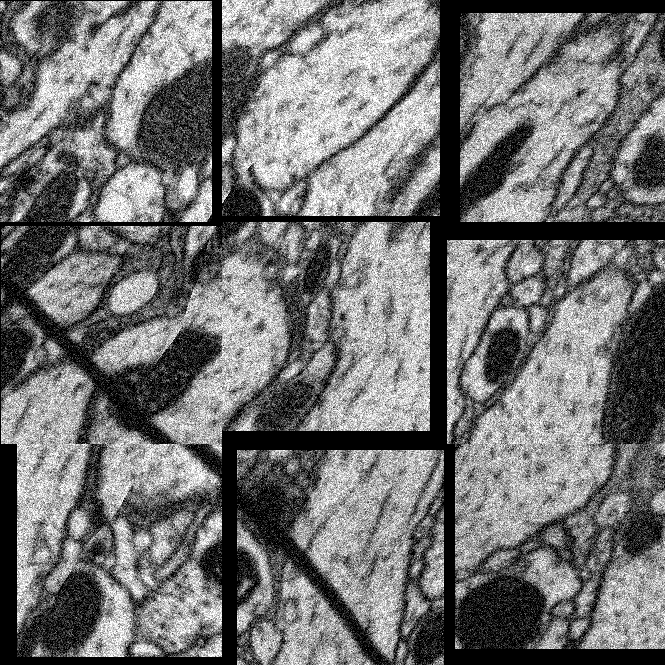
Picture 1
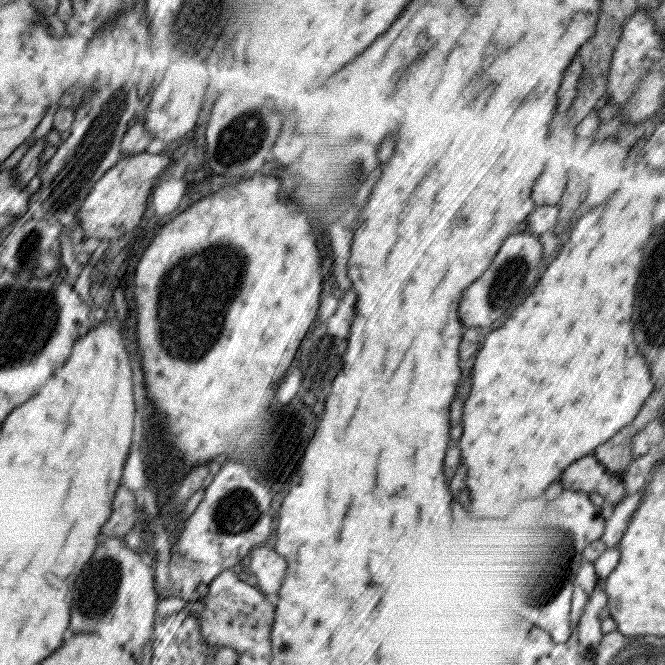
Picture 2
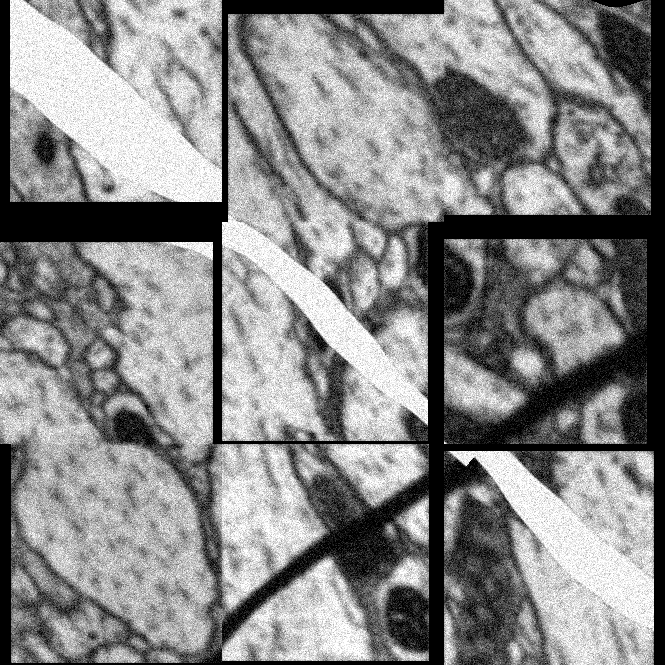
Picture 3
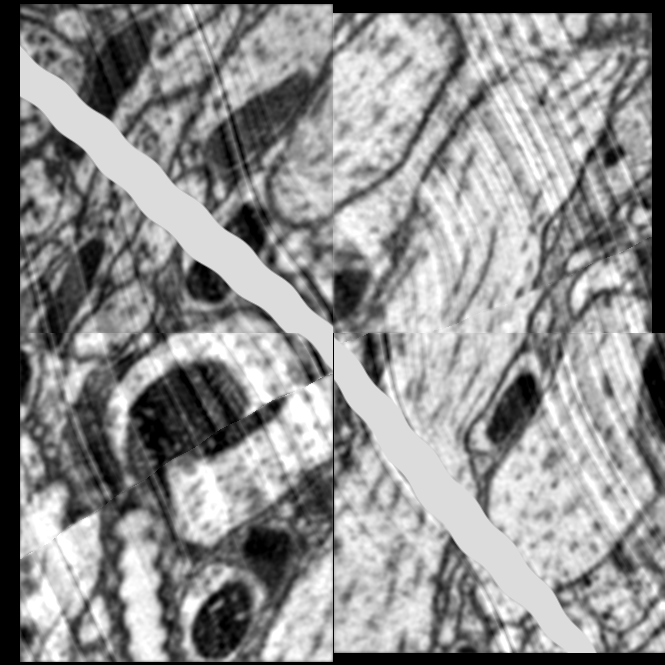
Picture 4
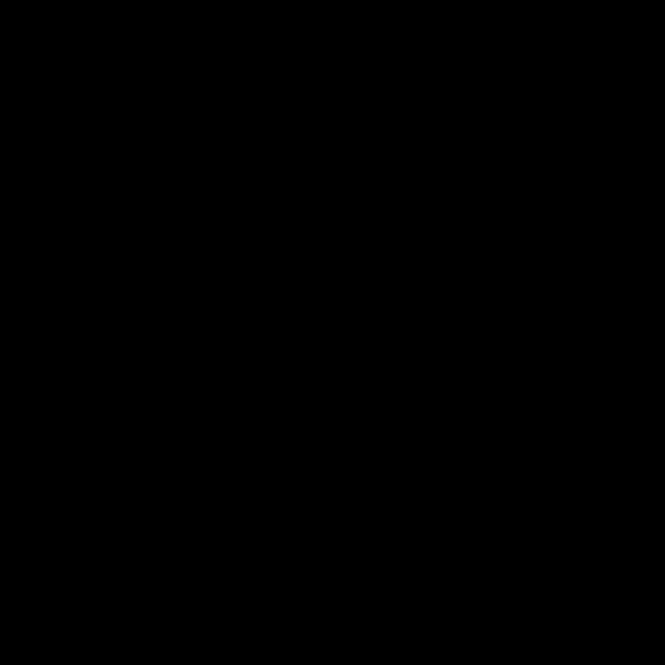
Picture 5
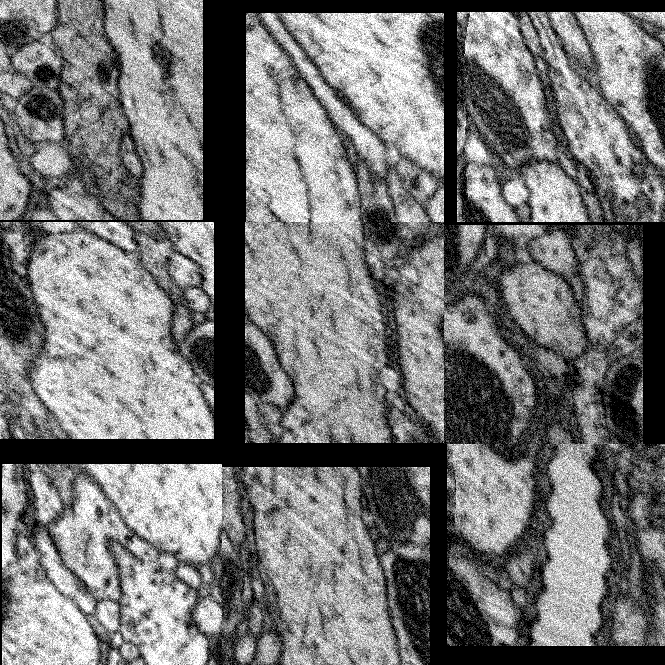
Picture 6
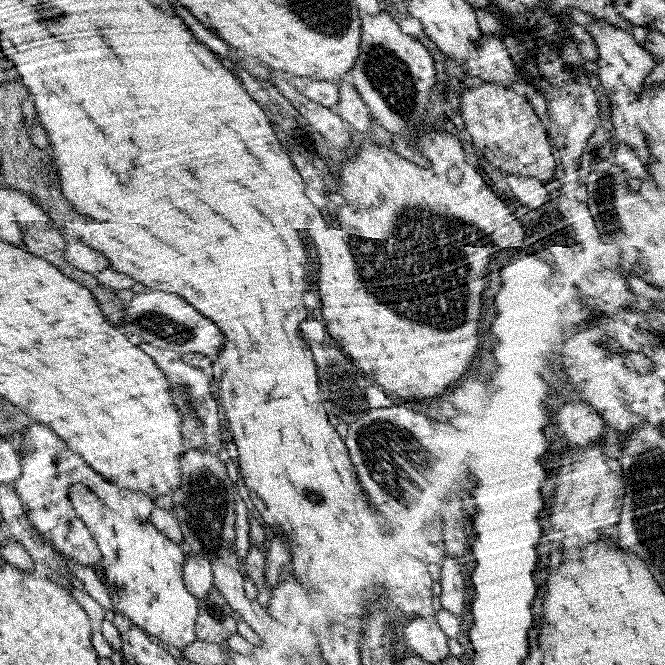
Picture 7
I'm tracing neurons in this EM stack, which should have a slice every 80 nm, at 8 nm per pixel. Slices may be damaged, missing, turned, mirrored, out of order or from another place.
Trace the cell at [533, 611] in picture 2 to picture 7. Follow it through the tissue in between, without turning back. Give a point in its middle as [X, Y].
[144, 578]

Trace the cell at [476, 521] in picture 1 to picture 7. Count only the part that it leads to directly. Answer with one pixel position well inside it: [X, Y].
[45, 352]

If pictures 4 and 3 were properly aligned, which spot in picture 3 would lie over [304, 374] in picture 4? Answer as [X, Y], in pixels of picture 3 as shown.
[341, 376]

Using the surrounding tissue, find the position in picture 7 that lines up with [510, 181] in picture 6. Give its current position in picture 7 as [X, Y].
[411, 24]

